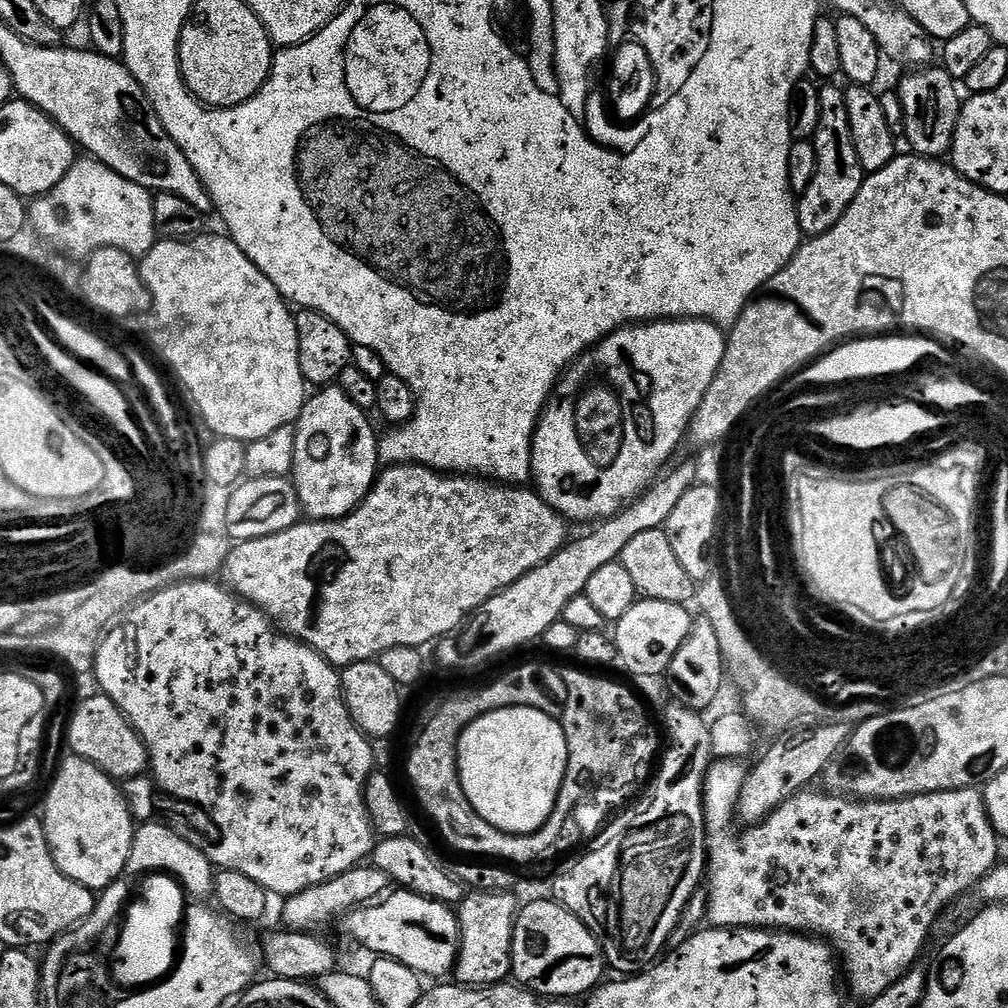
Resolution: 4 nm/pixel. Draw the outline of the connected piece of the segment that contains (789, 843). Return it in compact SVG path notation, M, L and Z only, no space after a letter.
M724 762L720 767L720 792L712 790L704 793L704 835L706 837L706 895L708 898L707 923L713 928L770 928L785 932L802 932L823 934L834 945L834 951L842 965L842 972L848 975L846 988L853 992L861 1002L873 1000L880 996L898 978L902 978L917 963L916 960L924 952L928 939L932 936L932 927L944 907L955 905L960 897L971 892L972 888L991 868L996 867L1000 856L1001 837L992 829L988 811L984 805L984 793L979 787L959 788L945 792L931 792L921 796L906 796L903 800L857 800L845 798L827 791L812 792L805 790L796 792L782 806L778 806L760 824L745 827L744 832L736 833L732 829L738 820L736 804L740 801L740 792L750 771L744 762Z

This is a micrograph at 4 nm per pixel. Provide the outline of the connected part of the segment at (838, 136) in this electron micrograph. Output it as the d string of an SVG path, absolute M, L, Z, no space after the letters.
M828 82L825 83L828 85L823 85L820 88L820 121L818 122L818 130L816 131L814 137L814 143L816 146L816 169L814 170L814 178L810 182L810 186L806 186L806 190L802 193L799 193L798 199L796 201L796 213L798 214L798 226L800 227L801 233L805 237L811 238L814 236L821 236L822 234L826 234L826 230L830 230L834 225L838 222L838 218L842 218L842 214L846 214L846 210L850 206L850 202L854 202L854 198L858 194L858 190L862 185L864 185L864 177L866 175L864 167L860 165L858 162L858 154L854 150L854 138L850 134L850 120L849 115L846 114L846 98L844 97L844 88L838 86L835 88L835 83Z

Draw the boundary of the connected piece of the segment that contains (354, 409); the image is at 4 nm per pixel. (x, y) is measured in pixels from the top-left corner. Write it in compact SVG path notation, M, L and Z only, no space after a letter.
M324 386L305 399L300 417L296 419L293 466L290 479L296 486L303 515L308 520L340 520L348 516L368 497L368 491L375 484L381 467L378 435L372 429L369 413L363 412L339 386Z

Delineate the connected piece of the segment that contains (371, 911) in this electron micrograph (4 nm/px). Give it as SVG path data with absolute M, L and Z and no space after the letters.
M396 890L396 893L394 892L395 891L393 891L391 894L385 895L379 902L373 902L367 906L352 909L351 912L347 913L347 915L343 917L342 923L344 923L345 930L348 931L349 934L352 935L362 947L369 948L370 951L376 952L372 954L375 954L377 957L388 956L391 960L402 962L402 966L410 966L410 970L419 972L421 977L424 978L428 978L428 976L440 976L436 978L447 977L444 975L446 975L447 972L449 975L449 973L455 969L456 957L460 954L460 921L457 913L453 911L449 905L443 904L442 902L434 902L430 898L422 898L413 892L406 892L403 890Z

